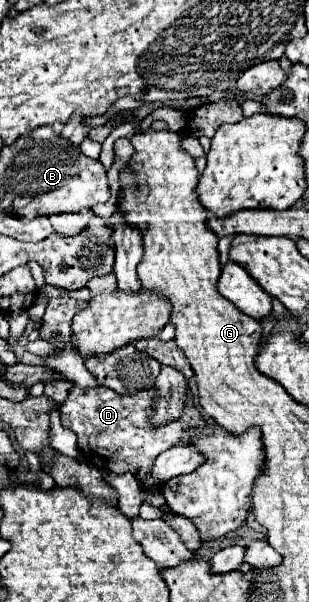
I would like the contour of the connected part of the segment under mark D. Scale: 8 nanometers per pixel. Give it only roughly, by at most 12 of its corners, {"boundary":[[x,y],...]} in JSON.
{"boundary":[[72,387],[62,425],[84,461],[130,471],[142,489],[152,461],[204,427],[186,401],[180,419],[154,429],[154,389],[118,395]]}

